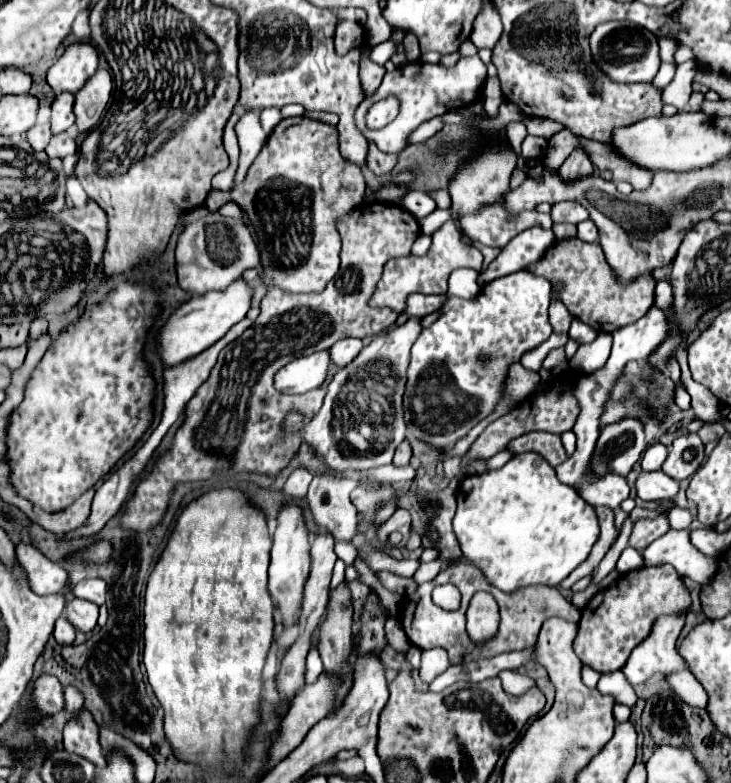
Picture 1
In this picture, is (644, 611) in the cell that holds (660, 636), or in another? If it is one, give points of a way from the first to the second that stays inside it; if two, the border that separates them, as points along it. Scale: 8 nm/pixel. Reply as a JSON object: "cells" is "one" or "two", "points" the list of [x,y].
{"cells":"two","points":[[635,648],[641,645],[643,641],[646,641],[646,638],[649,638],[650,632],[652,632],[654,624],[659,617],[679,615]]}

